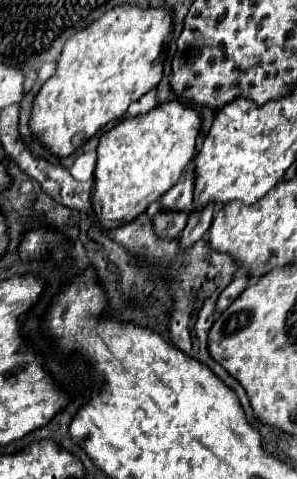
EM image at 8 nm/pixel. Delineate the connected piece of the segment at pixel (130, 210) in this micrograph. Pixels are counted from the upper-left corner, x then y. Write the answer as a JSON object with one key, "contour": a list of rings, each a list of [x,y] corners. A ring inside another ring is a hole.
{"contour":[[[171,101],[151,109],[143,117],[125,117],[105,131],[97,147],[95,189],[91,199],[99,223],[107,229],[117,229],[137,219],[151,203],[163,197],[193,159],[199,127],[201,117],[193,109]]]}

